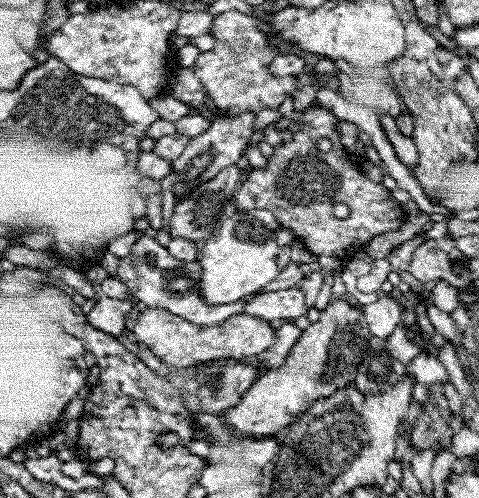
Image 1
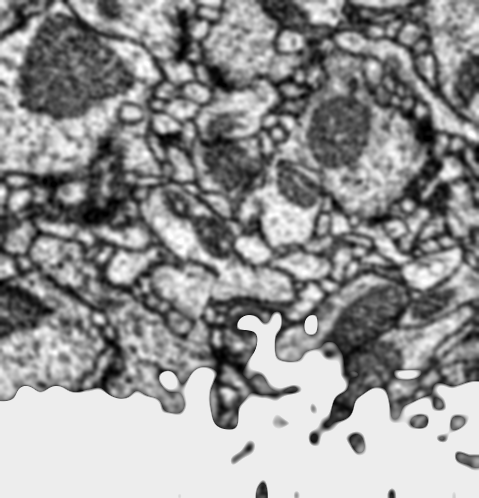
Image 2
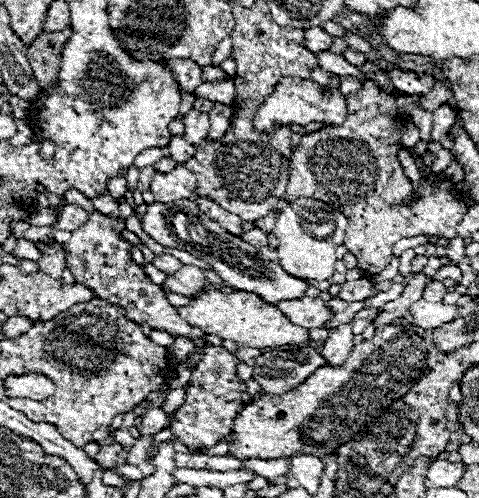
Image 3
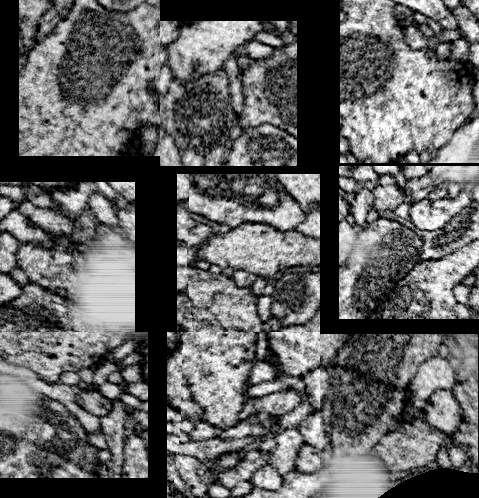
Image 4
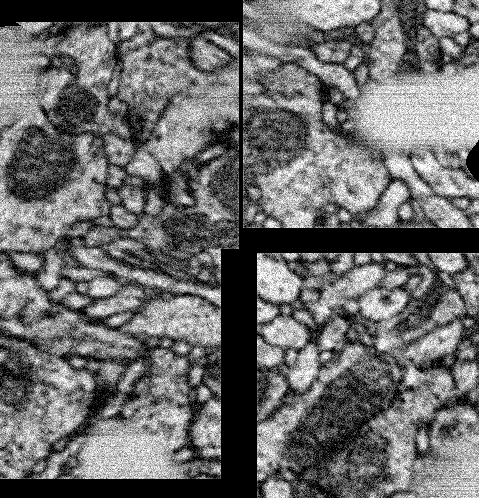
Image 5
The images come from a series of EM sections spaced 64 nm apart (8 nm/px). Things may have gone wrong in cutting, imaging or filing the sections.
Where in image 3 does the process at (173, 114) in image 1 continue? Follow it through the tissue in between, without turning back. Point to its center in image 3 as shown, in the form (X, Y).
(189, 75)

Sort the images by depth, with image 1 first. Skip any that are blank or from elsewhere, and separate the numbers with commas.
1, 2, 4, 5, 3

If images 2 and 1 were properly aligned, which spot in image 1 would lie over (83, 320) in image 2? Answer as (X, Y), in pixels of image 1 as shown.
(76, 355)

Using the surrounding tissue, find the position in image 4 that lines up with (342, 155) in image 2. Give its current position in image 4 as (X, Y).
(363, 89)

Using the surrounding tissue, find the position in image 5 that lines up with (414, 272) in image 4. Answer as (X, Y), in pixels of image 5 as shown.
(383, 413)

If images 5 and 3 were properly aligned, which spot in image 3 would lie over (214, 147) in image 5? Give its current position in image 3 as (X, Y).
(320, 122)

